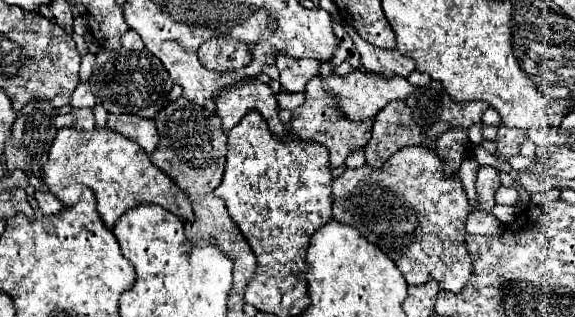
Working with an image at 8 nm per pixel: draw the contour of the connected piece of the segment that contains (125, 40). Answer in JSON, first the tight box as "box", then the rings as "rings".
{"box":[121,29,145,51],"rings":[[[129,29],[123,37],[121,37],[121,43],[123,43],[123,47],[125,49],[131,49],[131,51],[141,51],[145,45],[143,45],[143,39],[133,31],[133,29]]]}

